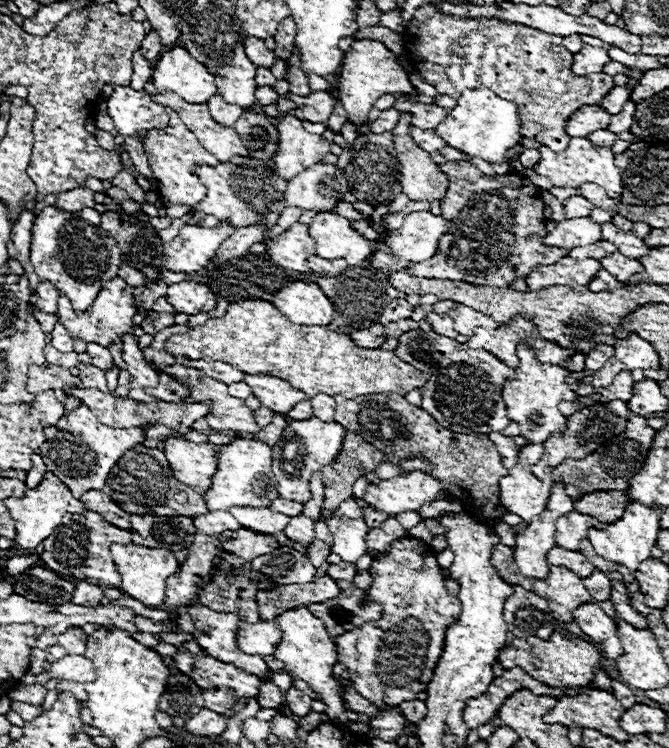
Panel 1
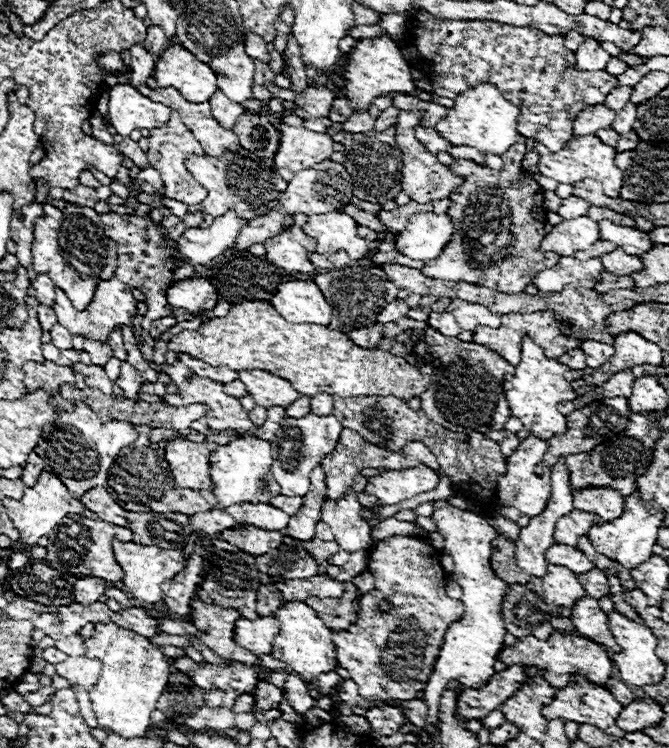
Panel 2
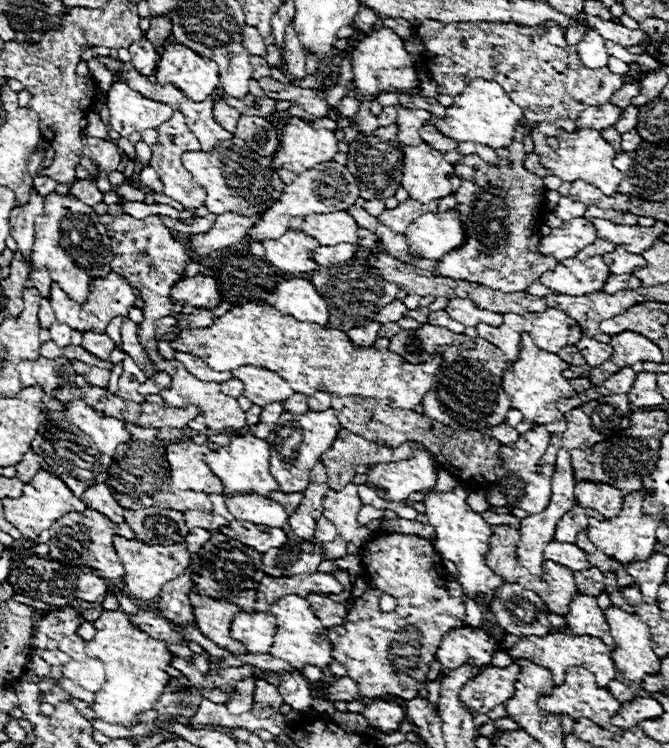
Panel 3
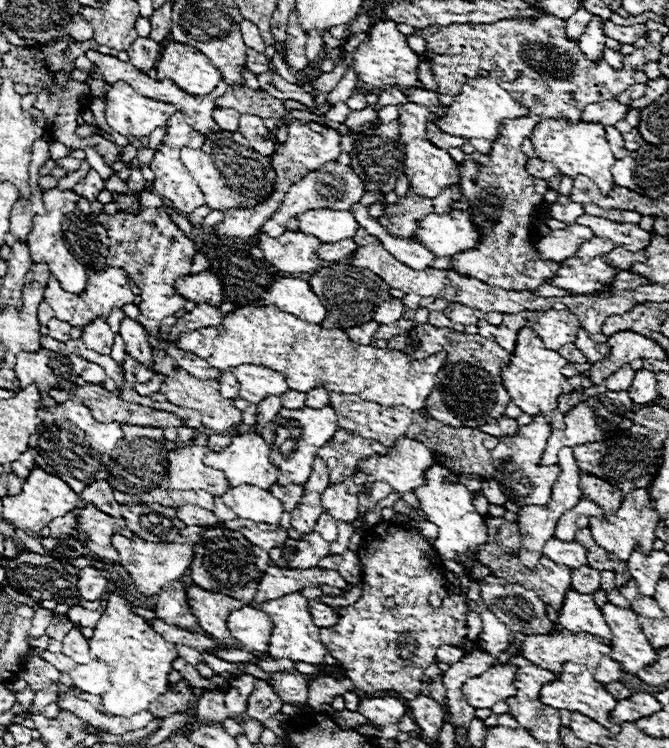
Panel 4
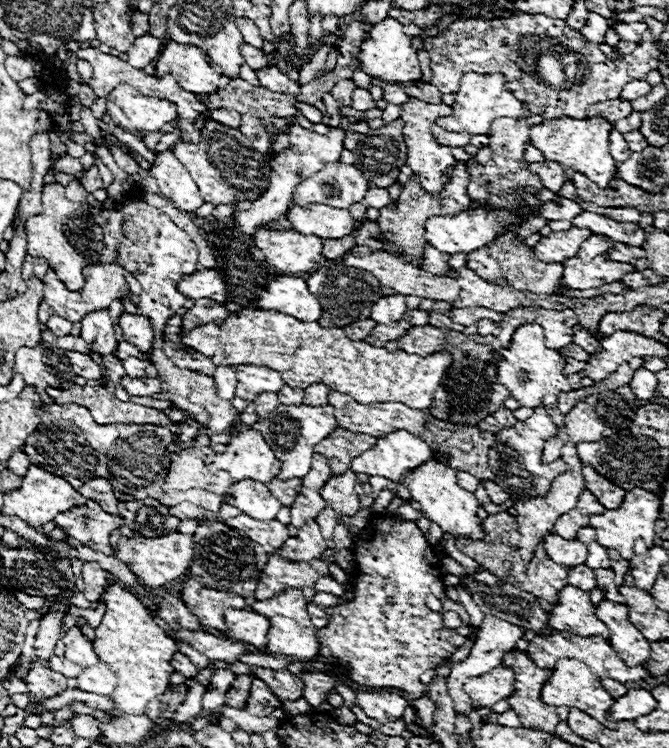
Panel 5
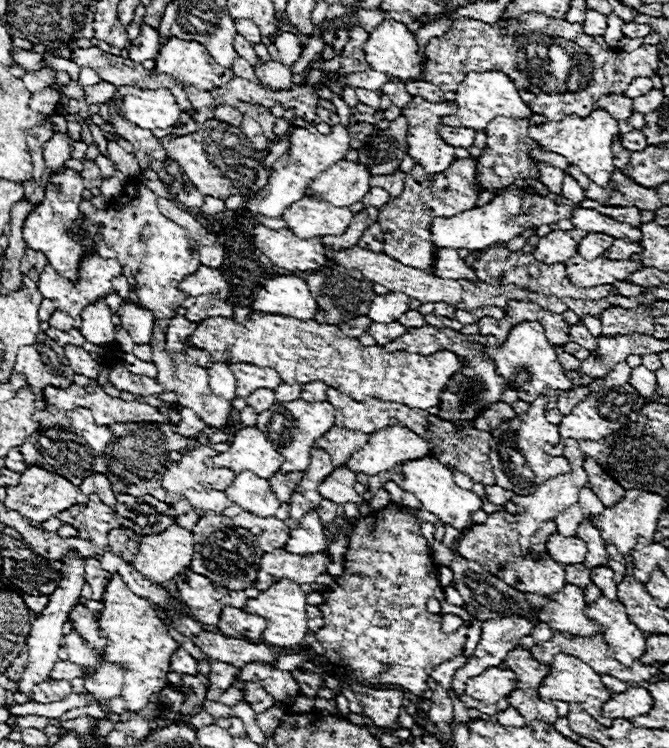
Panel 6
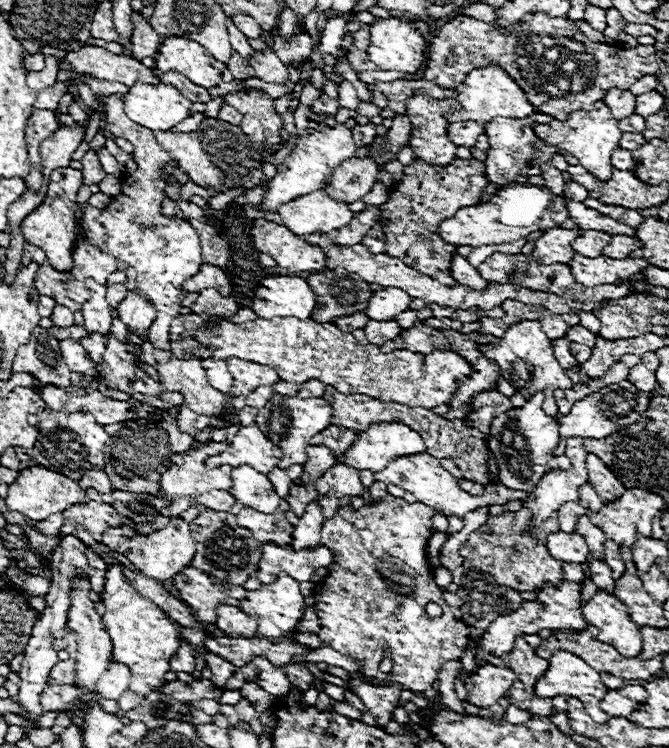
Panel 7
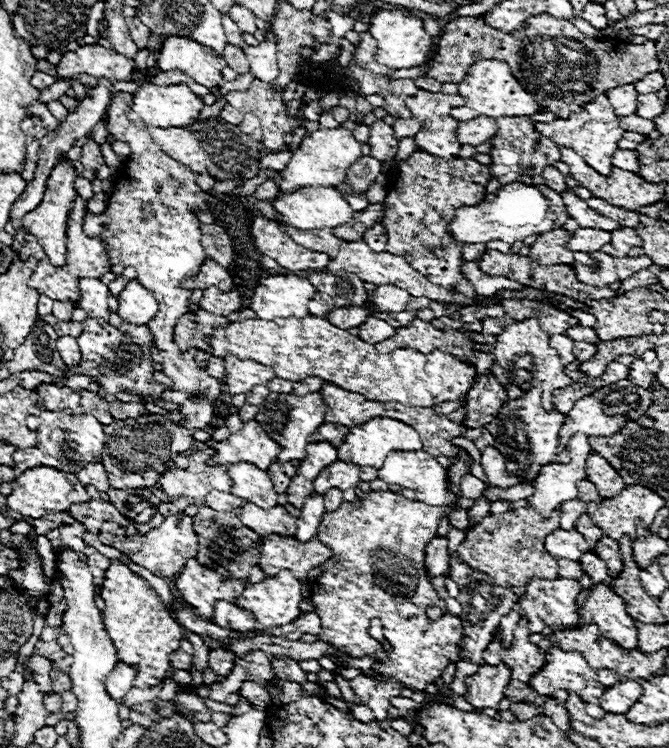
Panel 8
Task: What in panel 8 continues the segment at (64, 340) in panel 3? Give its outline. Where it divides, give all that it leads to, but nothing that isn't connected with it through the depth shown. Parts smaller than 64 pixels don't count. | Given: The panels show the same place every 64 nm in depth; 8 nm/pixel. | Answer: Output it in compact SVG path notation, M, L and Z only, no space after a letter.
M54 302L52 314L58 318L58 322L70 322L72 320L72 310L74 310L74 306L70 306L70 304Z

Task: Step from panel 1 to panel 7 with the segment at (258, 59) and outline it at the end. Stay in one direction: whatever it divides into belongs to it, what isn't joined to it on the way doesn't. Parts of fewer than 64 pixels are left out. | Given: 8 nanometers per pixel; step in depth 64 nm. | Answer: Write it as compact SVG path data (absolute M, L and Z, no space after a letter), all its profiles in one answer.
M234 16L232 22L246 38L260 38L260 26L256 24L256 20L252 20L252 16Z

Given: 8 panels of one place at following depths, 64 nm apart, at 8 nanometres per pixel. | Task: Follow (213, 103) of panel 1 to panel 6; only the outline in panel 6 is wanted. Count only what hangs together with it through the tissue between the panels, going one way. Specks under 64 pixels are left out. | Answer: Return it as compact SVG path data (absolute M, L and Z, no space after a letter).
M228 106L214 108L214 118L220 122L226 122L230 126L238 126L242 122L242 114L236 108L228 108Z

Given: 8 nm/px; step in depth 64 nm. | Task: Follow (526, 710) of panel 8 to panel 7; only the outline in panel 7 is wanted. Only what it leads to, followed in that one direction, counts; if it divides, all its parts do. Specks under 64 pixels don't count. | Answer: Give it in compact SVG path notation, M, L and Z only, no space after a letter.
M508 706L502 720L510 722L510 724L524 724L524 722L530 720L530 716L528 716L528 712L524 712L524 710L516 708L516 706Z

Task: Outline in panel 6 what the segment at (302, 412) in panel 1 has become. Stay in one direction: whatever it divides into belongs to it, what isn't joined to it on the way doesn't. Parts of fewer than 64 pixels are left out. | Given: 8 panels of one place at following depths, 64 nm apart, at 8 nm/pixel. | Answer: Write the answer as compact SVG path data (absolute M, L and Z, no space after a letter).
M280 384L280 386L276 388L276 398L282 400L282 402L292 402L292 400L298 400L298 398L300 398L300 392L302 392L300 386Z

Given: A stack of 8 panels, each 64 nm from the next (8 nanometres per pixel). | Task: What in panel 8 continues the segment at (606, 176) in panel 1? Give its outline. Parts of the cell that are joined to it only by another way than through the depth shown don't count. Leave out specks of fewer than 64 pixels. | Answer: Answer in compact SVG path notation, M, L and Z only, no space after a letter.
M598 96L592 104L588 104L582 112L576 112L572 114L568 120L562 120L562 118L556 118L554 122L536 122L536 130L550 138L556 146L562 146L562 148L570 148L574 150L576 154L580 154L584 158L584 162L594 168L598 174L602 176L608 176L610 170L612 170L612 164L610 164L610 158L614 154L614 150L618 148L618 140L622 138L624 130L620 128L618 124L618 118L612 110L612 104L608 102L606 96Z

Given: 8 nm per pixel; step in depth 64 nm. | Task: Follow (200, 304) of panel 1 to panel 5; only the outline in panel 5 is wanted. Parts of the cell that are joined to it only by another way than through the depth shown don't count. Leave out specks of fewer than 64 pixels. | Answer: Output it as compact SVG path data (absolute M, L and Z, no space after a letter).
M196 270L192 276L182 276L182 280L176 284L176 288L192 300L200 300L200 298L210 298L218 304L224 304L226 300L226 288L224 288L224 280L220 278L218 272L214 270Z

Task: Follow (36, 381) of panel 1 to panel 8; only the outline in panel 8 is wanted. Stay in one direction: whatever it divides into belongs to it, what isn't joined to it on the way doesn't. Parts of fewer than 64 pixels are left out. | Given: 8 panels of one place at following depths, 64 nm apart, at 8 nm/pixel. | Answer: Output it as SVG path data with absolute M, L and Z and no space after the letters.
M38 320L32 332L28 334L28 340L20 348L16 348L14 358L8 362L10 374L24 372L24 370L38 370L38 372L46 372L54 376L56 384L64 384L66 366L62 364L62 358L58 356L56 340L58 336L54 328Z

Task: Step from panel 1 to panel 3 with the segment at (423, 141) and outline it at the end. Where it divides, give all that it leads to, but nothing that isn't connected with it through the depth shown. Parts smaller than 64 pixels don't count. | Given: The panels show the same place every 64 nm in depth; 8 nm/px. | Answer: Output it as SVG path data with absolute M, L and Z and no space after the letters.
M424 126L420 128L420 138L434 150L440 150L440 152L450 152L454 148L458 148L458 144L454 140L448 140L442 132L438 132L434 126Z

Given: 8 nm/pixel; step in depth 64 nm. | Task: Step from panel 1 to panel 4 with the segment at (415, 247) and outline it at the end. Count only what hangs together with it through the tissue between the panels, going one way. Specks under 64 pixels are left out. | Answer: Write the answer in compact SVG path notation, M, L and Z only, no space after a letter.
M452 210L448 214L428 214L420 220L414 240L434 252L438 258L454 256L476 246L478 232L468 212Z

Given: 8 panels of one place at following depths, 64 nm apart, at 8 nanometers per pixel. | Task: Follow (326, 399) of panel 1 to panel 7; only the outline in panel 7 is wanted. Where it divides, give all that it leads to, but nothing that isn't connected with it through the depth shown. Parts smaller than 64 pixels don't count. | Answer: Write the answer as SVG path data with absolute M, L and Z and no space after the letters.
M308 380L298 386L300 398L322 398L324 396L324 384L320 380Z

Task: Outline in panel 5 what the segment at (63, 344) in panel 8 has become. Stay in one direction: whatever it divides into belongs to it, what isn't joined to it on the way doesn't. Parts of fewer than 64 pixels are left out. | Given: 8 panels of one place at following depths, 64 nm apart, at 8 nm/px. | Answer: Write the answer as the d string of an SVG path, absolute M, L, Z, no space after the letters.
M66 352L74 372L86 380L100 380L102 378L102 368L88 356L80 352Z

